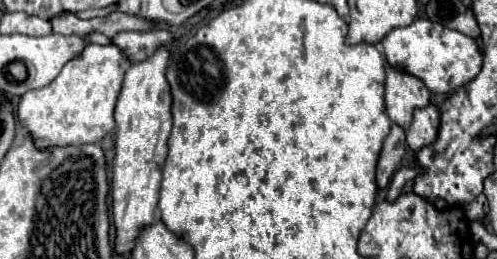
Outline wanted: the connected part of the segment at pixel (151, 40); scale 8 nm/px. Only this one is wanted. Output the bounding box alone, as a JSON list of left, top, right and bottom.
[113,31,173,63]

